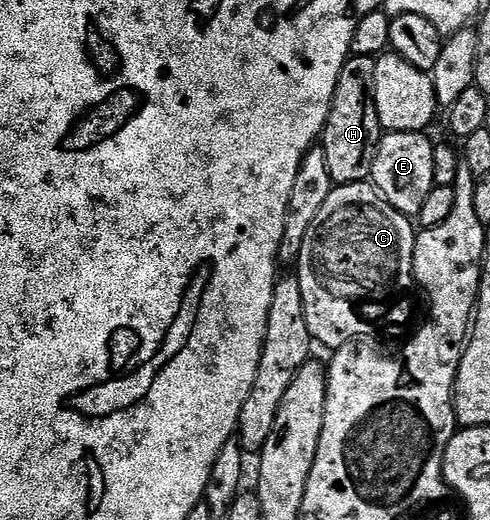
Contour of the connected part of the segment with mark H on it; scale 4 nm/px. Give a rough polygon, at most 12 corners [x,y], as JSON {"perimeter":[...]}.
{"perimeter":[[349,57],[324,125],[336,186],[366,182],[382,137],[376,58]]}

